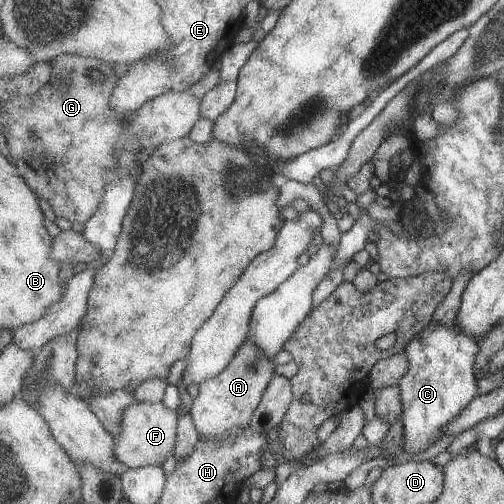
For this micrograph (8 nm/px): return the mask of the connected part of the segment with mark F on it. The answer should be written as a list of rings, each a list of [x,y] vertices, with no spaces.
[[[147,402],[131,404],[123,414],[121,432],[115,438],[115,457],[130,468],[144,466],[162,466],[171,454],[175,454],[178,439],[178,410],[167,408],[163,402],[147,404]]]

